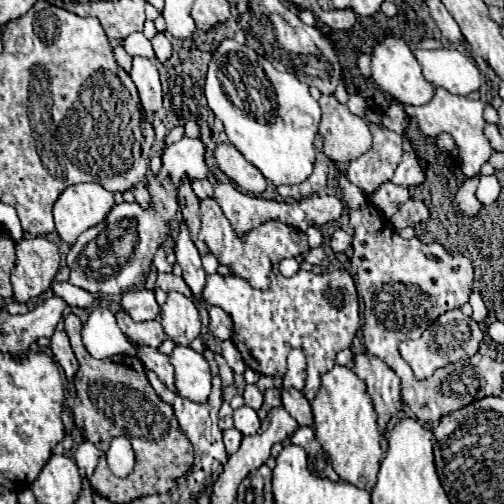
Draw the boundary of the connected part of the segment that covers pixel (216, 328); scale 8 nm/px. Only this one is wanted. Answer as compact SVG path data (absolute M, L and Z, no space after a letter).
M211 306L208 309L209 329L220 340L232 338L232 318L218 306Z

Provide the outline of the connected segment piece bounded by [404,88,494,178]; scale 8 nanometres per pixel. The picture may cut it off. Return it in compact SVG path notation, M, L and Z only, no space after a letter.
M442 88L436 90L434 98L426 104L426 106L404 106L406 114L412 118L418 118L420 130L426 136L438 136L442 132L450 134L458 146L458 165L462 168L462 172L467 178L474 178L480 173L480 169L484 162L490 160L490 156L494 154L494 148L490 146L488 138L484 136L484 108L486 102L482 100L470 100L466 96L452 96L450 92L444 92Z

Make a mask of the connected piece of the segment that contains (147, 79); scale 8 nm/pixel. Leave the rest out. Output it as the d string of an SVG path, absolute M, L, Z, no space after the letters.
M134 58L130 78L134 80L140 104L146 114L156 114L162 108L162 86L158 78L158 70L148 58Z

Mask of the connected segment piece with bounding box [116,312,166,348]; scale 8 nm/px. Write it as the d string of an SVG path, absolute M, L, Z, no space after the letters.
M118 312L118 314L116 314L116 320L118 320L120 330L126 334L126 338L128 338L132 344L134 344L134 342L142 342L142 344L148 344L148 346L158 348L158 346L166 340L164 328L160 326L158 320L134 322L126 312Z

